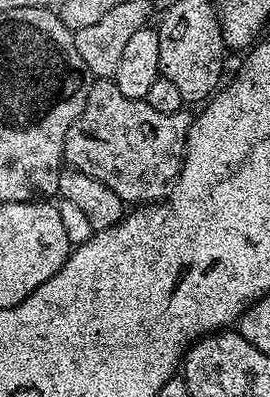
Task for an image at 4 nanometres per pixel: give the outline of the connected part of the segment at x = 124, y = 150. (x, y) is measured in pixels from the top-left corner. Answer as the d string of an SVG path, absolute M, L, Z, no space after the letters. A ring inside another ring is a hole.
M97 79L91 85L80 119L72 123L70 130L66 130L63 163L110 186L110 190L114 190L114 194L118 194L125 205L143 206L163 201L184 166L184 148L188 145L188 131L193 121L193 117L186 113L181 110L174 114L162 114L162 110L154 110L154 106L144 100L126 98L126 94L118 90L115 79Z

